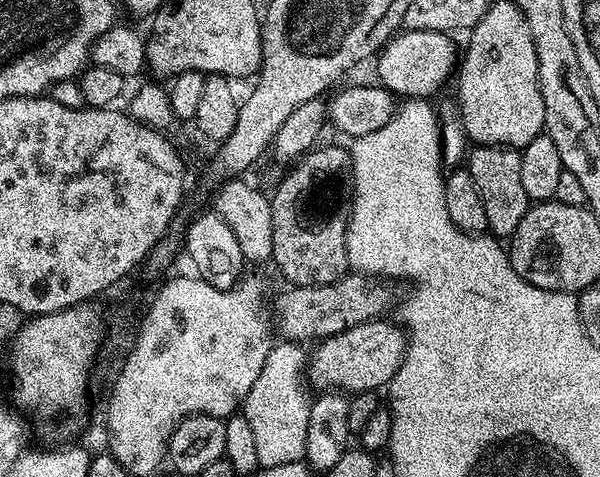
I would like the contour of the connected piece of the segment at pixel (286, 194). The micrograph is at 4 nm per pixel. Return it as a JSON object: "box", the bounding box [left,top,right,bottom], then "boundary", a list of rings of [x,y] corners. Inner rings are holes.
{"box":[270,146,352,288],"boundary":[[[317,146],[310,152],[305,152],[298,160],[291,165],[292,168],[284,176],[284,181],[276,188],[276,193],[271,193],[270,203],[272,205],[272,241],[274,250],[272,251],[271,263],[276,264],[276,268],[288,279],[289,285],[298,288],[309,288],[310,286],[326,286],[338,282],[342,277],[349,275],[350,265],[346,254],[346,230],[348,229],[348,213],[352,210],[352,158],[347,147],[344,148],[323,148]]]}

